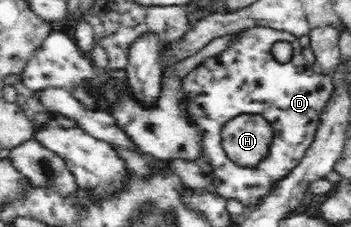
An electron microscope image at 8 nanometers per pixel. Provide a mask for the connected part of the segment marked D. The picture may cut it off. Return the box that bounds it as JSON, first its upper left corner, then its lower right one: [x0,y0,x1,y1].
[182,26,333,209]

